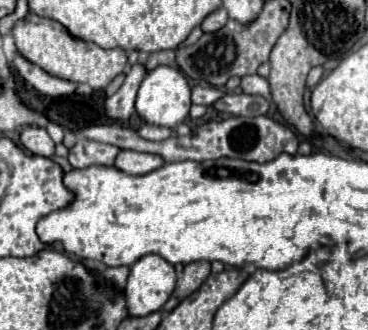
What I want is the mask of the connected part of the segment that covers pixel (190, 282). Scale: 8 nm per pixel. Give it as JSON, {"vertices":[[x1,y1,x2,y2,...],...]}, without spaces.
{"vertices":[[195,261,185,265,181,277,177,279,177,287,171,295,171,299,165,305,165,311,173,309,177,303,181,303,187,295,191,295,195,289,199,289,199,285,207,279,207,275,211,273,211,263,207,261]]}

